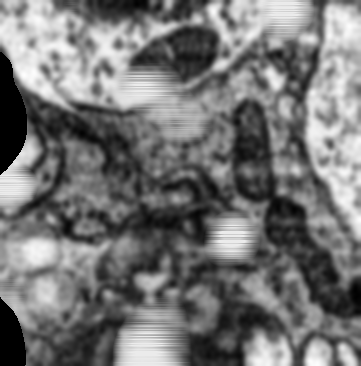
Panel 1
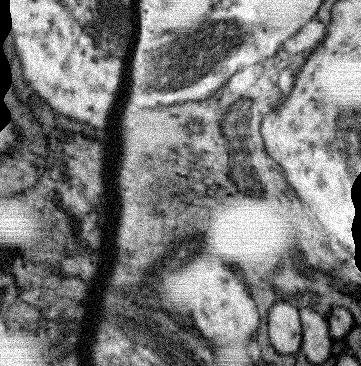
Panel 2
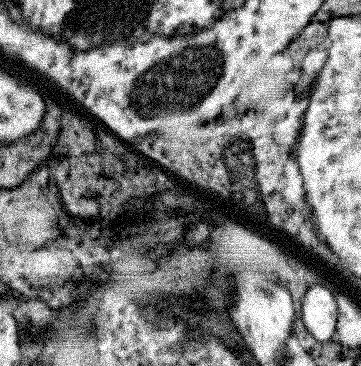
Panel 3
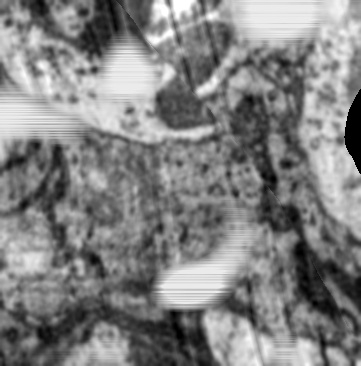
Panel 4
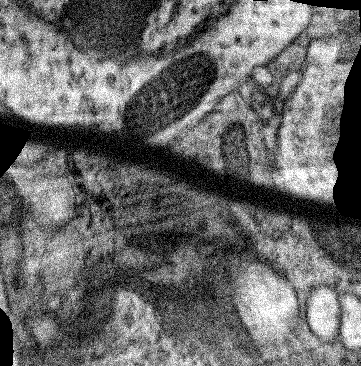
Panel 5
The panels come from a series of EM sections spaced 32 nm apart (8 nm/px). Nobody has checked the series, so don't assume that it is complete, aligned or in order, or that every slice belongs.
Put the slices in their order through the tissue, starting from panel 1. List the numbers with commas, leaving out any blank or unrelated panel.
1, 3, 5, 4, 2

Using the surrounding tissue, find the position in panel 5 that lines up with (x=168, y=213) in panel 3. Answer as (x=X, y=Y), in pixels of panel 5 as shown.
(x=179, y=197)

